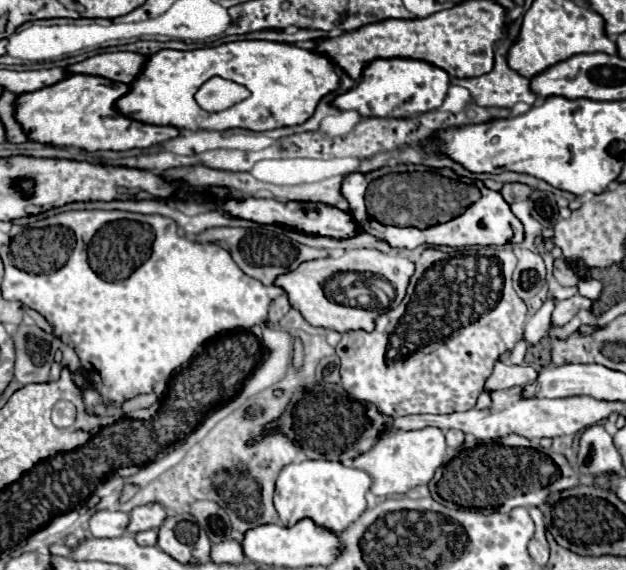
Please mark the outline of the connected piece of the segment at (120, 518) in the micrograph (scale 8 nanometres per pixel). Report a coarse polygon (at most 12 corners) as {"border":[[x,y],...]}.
{"border":[[99,510],[89,520],[95,538],[123,536],[129,514]]}

